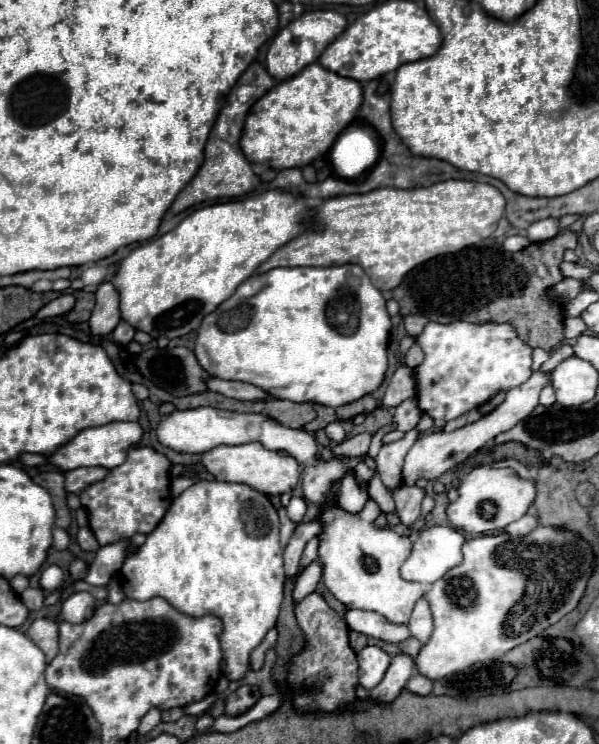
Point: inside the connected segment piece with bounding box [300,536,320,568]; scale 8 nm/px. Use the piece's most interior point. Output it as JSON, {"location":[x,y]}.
{"location":[311,551]}

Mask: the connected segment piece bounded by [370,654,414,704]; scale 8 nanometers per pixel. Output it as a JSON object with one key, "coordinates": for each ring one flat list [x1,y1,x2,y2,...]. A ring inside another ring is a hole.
{"coordinates":[[406,654,394,656,382,682,370,690,370,698,382,704,394,702,398,694,404,690,404,686,408,684,408,680,412,678,412,674,414,674,414,660]]}

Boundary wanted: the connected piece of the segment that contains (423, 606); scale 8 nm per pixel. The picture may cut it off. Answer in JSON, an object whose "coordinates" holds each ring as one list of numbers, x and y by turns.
{"coordinates":[[420,598,418,604,414,606,408,628,410,628,410,634,414,638,418,638,422,644,426,644,430,640,432,630,434,630,434,622,432,622,432,614,430,614,430,606,428,606,426,598]]}

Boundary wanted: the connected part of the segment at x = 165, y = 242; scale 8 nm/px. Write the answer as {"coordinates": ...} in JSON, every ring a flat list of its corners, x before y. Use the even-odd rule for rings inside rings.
{"coordinates":[[270,190,260,196,212,204,196,210,194,214,186,216,174,230,134,248,124,260,120,260,112,284,120,296,122,320,132,328,150,334,152,338,164,336,172,340,190,334,200,326,202,318,214,312,226,298,230,298,230,294,234,294,234,290,244,280,248,280,266,258,270,258,280,246,302,232,302,220,306,212,308,208,304,198,296,200,284,190]]}

